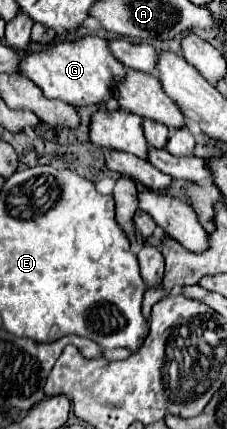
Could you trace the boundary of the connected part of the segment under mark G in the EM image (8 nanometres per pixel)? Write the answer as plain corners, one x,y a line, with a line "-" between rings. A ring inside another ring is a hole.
84,36
72,42
50,44
40,52
26,52
20,58
18,70
36,86
40,86
44,96
60,98
76,108
88,104
106,104
112,96
112,84
116,84
124,76
124,64
120,64
108,52
106,40
98,36

